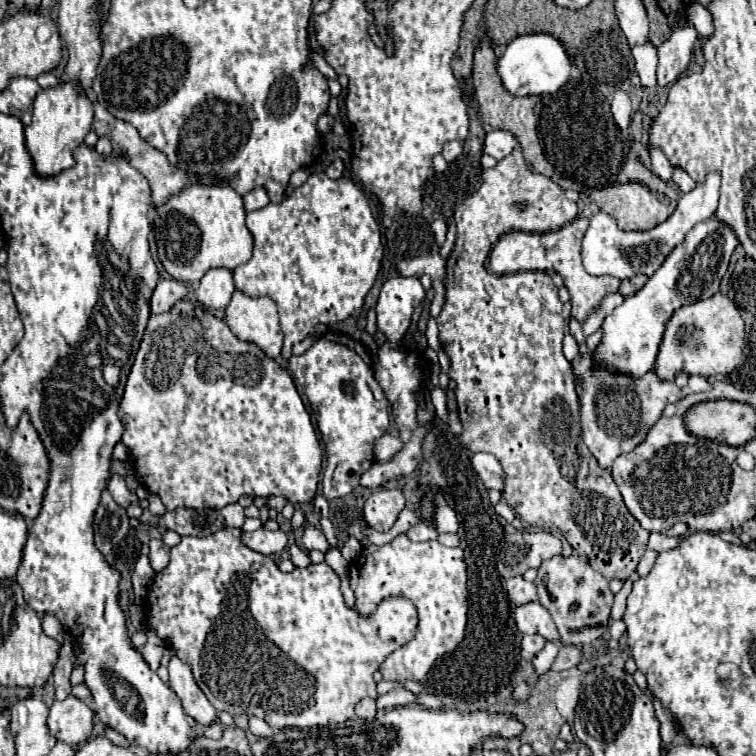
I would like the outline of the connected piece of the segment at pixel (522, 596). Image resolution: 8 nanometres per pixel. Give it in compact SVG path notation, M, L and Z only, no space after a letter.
M522 576L510 578L506 582L506 590L508 590L508 598L514 604L526 604L526 602L538 600L538 596L536 596L536 584L534 582L526 582Z

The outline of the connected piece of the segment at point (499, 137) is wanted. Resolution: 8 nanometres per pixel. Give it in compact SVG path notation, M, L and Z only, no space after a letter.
M492 130L492 132L486 136L484 152L488 152L488 154L490 154L492 158L496 158L496 160L502 160L502 158L506 158L516 146L518 146L516 136L512 136L512 134L506 132L506 130Z

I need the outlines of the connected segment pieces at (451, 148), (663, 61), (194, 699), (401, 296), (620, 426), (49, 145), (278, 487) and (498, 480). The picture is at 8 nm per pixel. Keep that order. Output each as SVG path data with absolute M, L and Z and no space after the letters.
M446 142L446 144L444 144L442 156L444 156L446 162L456 160L460 154L462 154L462 144L460 144L460 142Z
M684 26L680 30L674 30L670 40L658 48L658 86L660 88L672 86L678 80L678 76L686 70L696 38L698 38L696 28Z
M174 654L168 662L168 672L170 672L170 688L178 694L186 714L192 716L196 722L200 722L204 726L212 724L216 720L216 710L208 702L206 694L194 682L192 668L188 668L188 664L184 664Z
M390 278L382 286L375 312L377 325L392 344L398 344L406 334L414 308L422 302L424 288L418 278Z
M578 354L570 364L576 380L582 386L582 440L598 460L600 468L610 468L620 454L632 452L658 422L666 404L678 402L694 392L710 390L710 382L702 376L690 376L688 386L684 388L678 388L674 382L660 380L654 370L640 378L624 376L622 372L614 372L606 366L596 366L592 354Z
M80 80L58 82L52 88L44 88L34 100L32 124L24 128L26 146L34 160L34 168L42 176L52 176L74 164L72 150L84 142L84 136L92 128L92 102L86 96Z
M186 298L178 300L170 312L150 316L148 328L140 342L140 350L136 354L134 366L132 366L128 382L124 386L124 398L120 402L118 416L126 428L122 442L130 452L138 480L148 488L148 492L160 496L166 510L174 510L180 506L220 510L228 504L238 502L238 498L244 494L248 494L252 498L284 496L292 504L306 504L306 502L312 502L312 498L316 494L316 484L318 484L320 470L322 470L322 446L318 442L316 430L310 422L310 414L306 412L290 374L280 364L276 364L272 358L268 358L256 344L238 340L224 320L216 318L212 312L208 312L206 308L194 304Z
M476 452L476 454L472 454L470 460L472 460L474 472L476 472L478 478L484 482L486 488L502 490L502 486L504 486L504 472L502 472L500 462L498 462L492 454Z

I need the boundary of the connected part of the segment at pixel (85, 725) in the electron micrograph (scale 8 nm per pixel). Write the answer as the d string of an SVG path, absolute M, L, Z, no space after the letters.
M70 694L64 700L54 700L54 704L50 706L48 728L56 740L76 746L86 742L86 738L90 736L94 726L92 718L92 708Z

